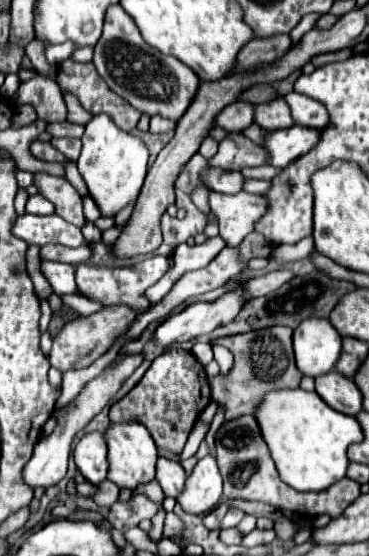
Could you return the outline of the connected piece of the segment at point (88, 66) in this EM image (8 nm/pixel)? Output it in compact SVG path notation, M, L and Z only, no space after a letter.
M65 59L61 65L59 65L59 71L57 71L57 85L61 89L61 93L71 93L79 99L81 107L93 115L99 115L99 113L105 113L109 117L113 117L113 123L119 125L119 129L125 129L125 131L133 131L141 113L135 111L127 101L121 101L119 95L115 95L107 85L105 81L99 77L97 69L93 63L75 63L71 59Z

